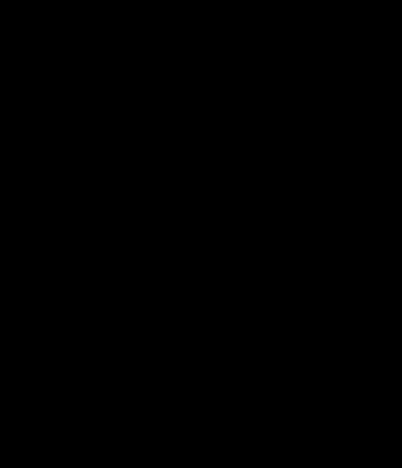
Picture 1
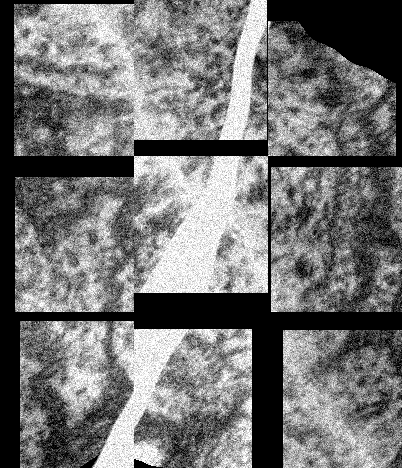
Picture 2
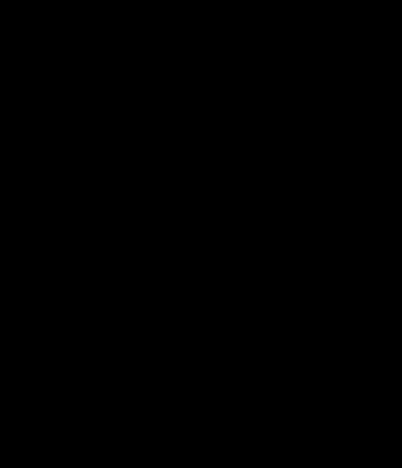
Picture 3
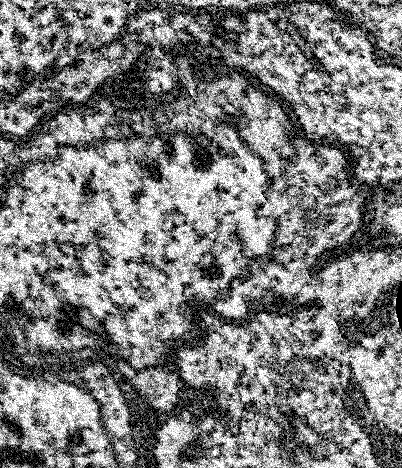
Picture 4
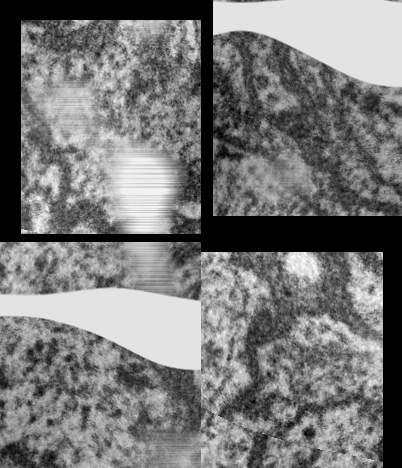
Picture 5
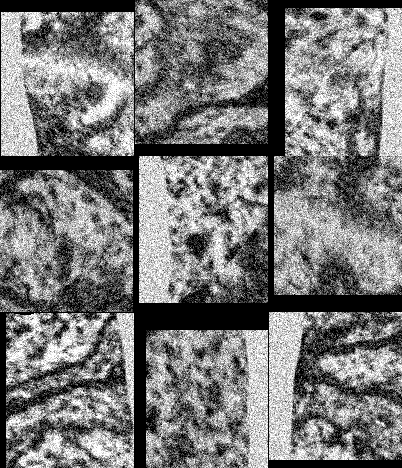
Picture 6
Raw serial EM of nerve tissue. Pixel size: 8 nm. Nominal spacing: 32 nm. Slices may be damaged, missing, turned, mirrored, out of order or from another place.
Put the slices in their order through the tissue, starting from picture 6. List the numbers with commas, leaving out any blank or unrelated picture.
6, 2, 5, 4

